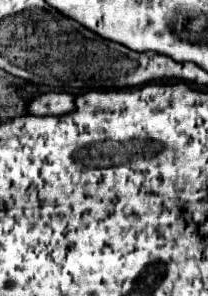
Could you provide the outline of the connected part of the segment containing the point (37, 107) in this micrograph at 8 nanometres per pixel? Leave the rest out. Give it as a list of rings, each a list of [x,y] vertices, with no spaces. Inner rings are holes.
[[[47,92],[37,96],[29,104],[29,114],[49,116],[49,114],[67,114],[75,110],[75,96],[69,92]]]

